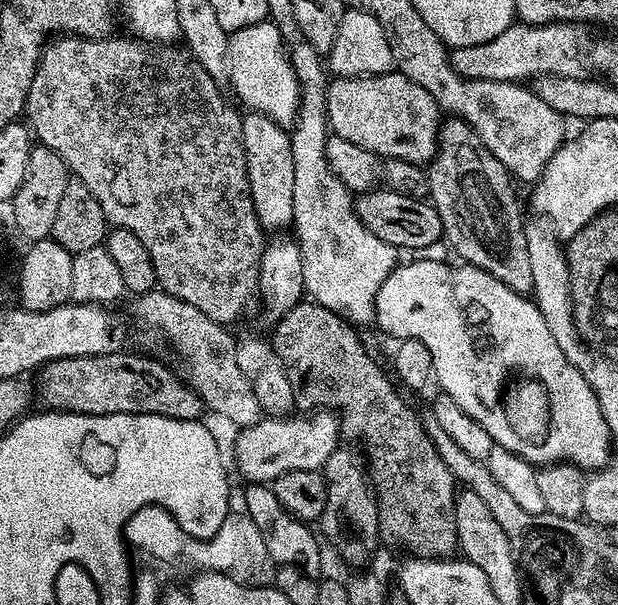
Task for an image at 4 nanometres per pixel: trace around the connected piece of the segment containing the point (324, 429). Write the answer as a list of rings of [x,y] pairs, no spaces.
[[[318,409],[315,415],[295,417],[263,417],[258,424],[241,428],[235,445],[235,465],[237,474],[243,475],[243,480],[251,483],[273,484],[276,477],[293,471],[322,471],[328,457],[340,445],[340,419],[333,411]]]

